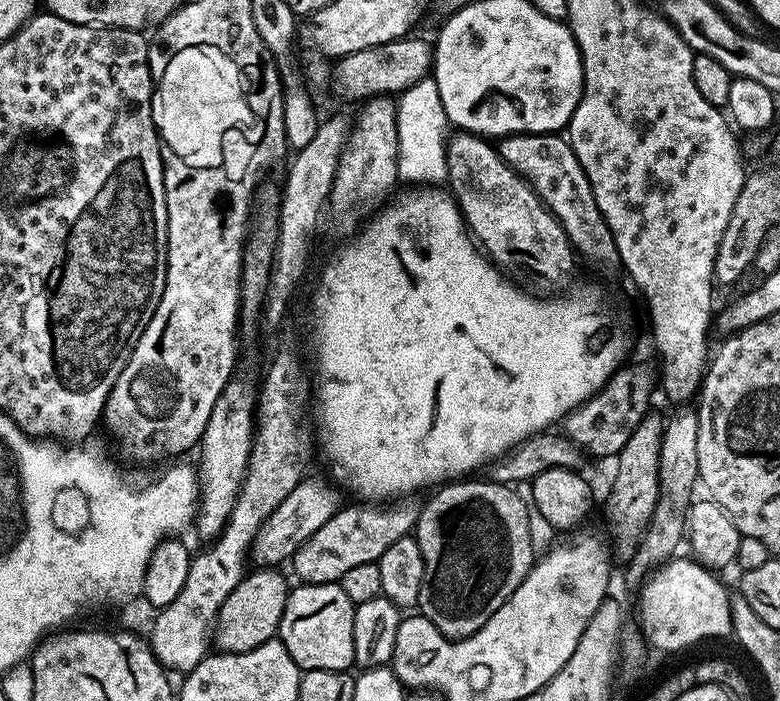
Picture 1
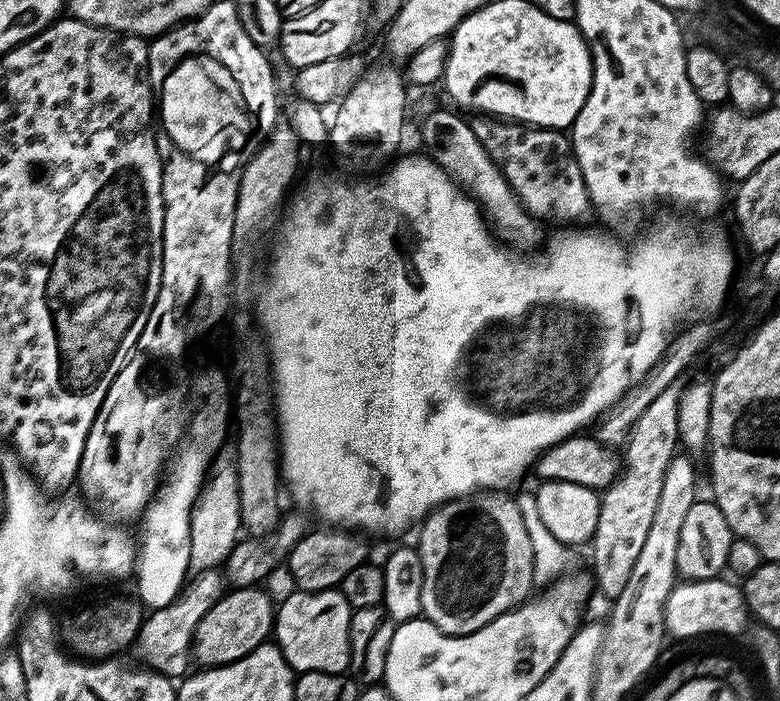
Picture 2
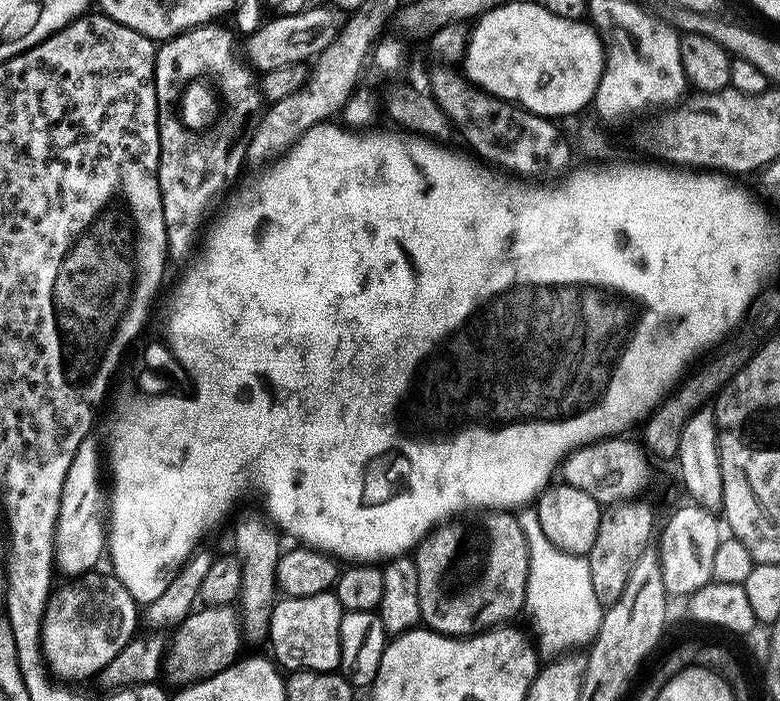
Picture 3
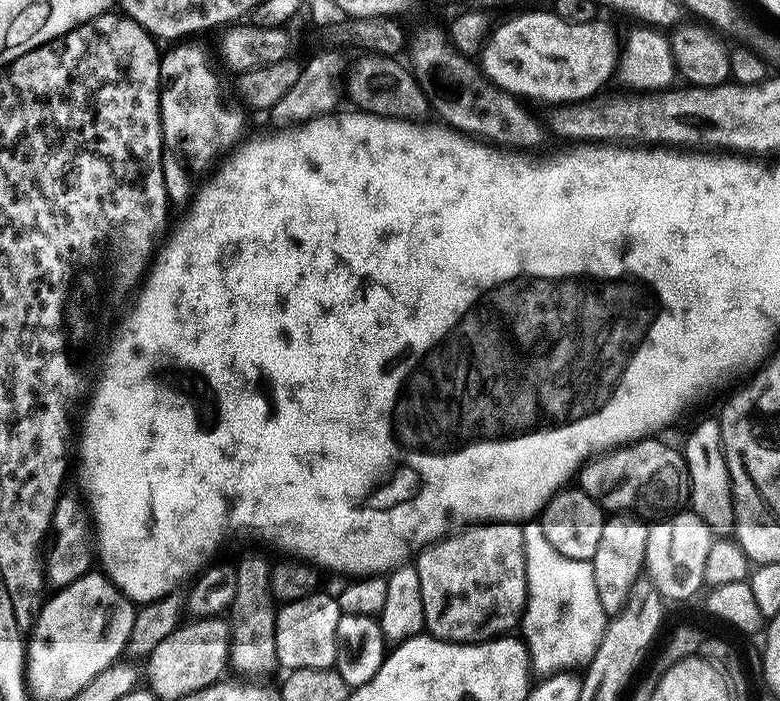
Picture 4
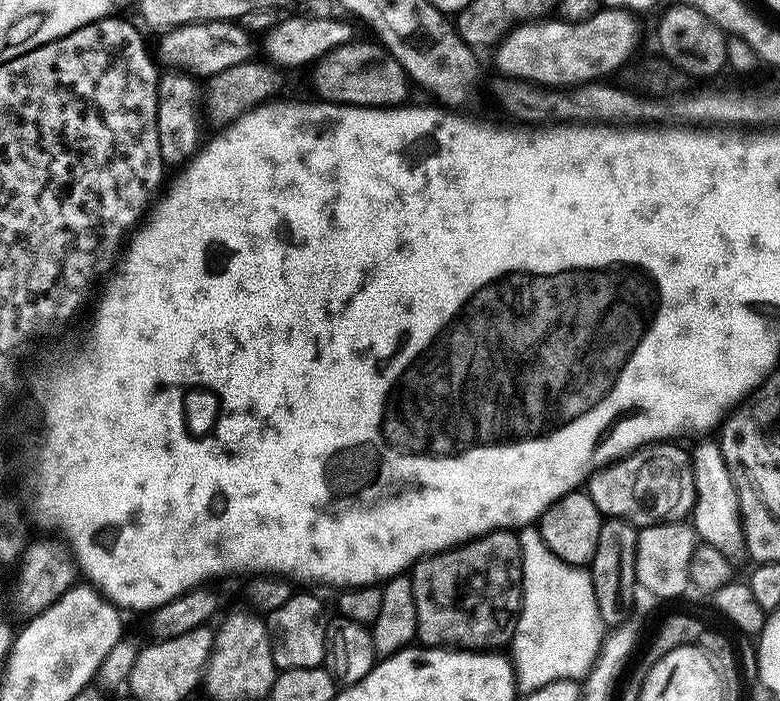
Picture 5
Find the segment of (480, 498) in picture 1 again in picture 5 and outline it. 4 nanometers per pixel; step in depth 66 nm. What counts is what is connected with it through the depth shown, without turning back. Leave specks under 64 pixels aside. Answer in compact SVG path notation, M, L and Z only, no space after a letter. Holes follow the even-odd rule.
M515 531L488 532L455 548L433 552L416 561L410 575L418 606L416 634L421 645L453 650L496 650L501 647L499 644L507 645L511 641L516 632L516 617L520 614L524 579L520 569L520 537Z

